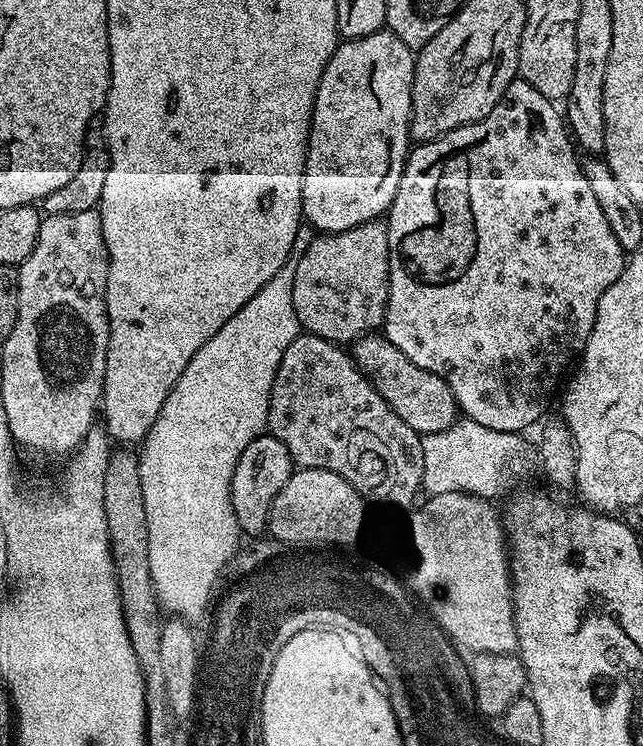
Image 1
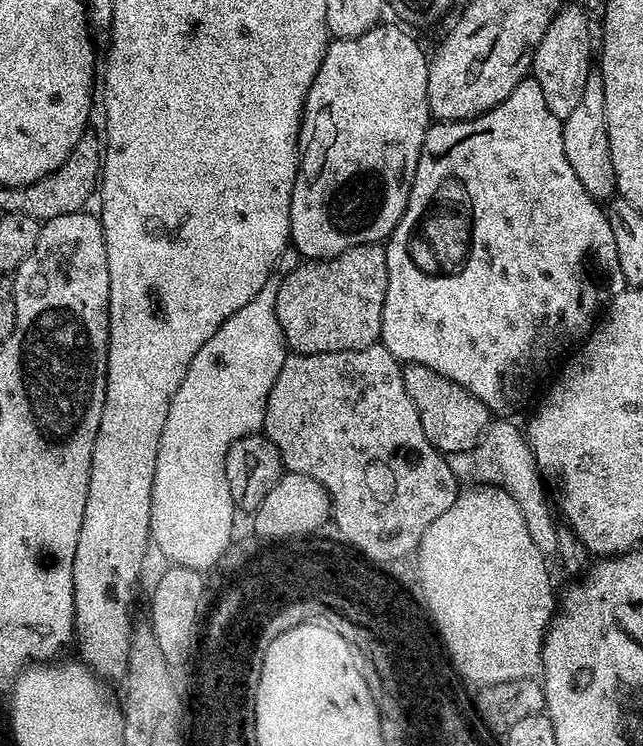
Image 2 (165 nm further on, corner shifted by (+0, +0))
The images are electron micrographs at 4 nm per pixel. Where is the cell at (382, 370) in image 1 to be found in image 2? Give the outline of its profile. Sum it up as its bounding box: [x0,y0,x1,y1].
[403,362,490,454]

